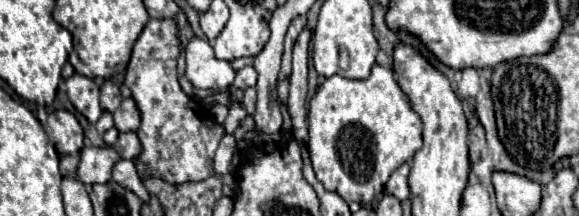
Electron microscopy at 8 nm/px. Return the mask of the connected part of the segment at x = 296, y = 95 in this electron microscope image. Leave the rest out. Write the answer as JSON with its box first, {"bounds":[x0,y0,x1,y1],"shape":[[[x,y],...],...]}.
{"bounds":[288,26,312,142],"shape":[[[304,26],[300,32],[296,44],[294,44],[294,56],[292,56],[292,74],[290,74],[290,98],[288,98],[288,112],[292,116],[292,130],[294,136],[302,142],[308,140],[308,128],[306,128],[306,78],[308,78],[308,44],[310,44],[312,32]]]}

